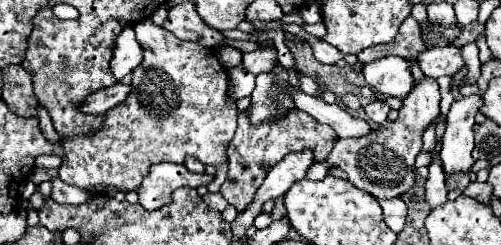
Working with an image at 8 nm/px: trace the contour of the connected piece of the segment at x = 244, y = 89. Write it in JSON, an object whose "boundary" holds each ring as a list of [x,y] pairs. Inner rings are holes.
{"boundary":[[[236,66],[230,70],[230,96],[234,100],[240,100],[244,96],[250,96],[254,90],[254,76],[244,72],[242,66]]]}

